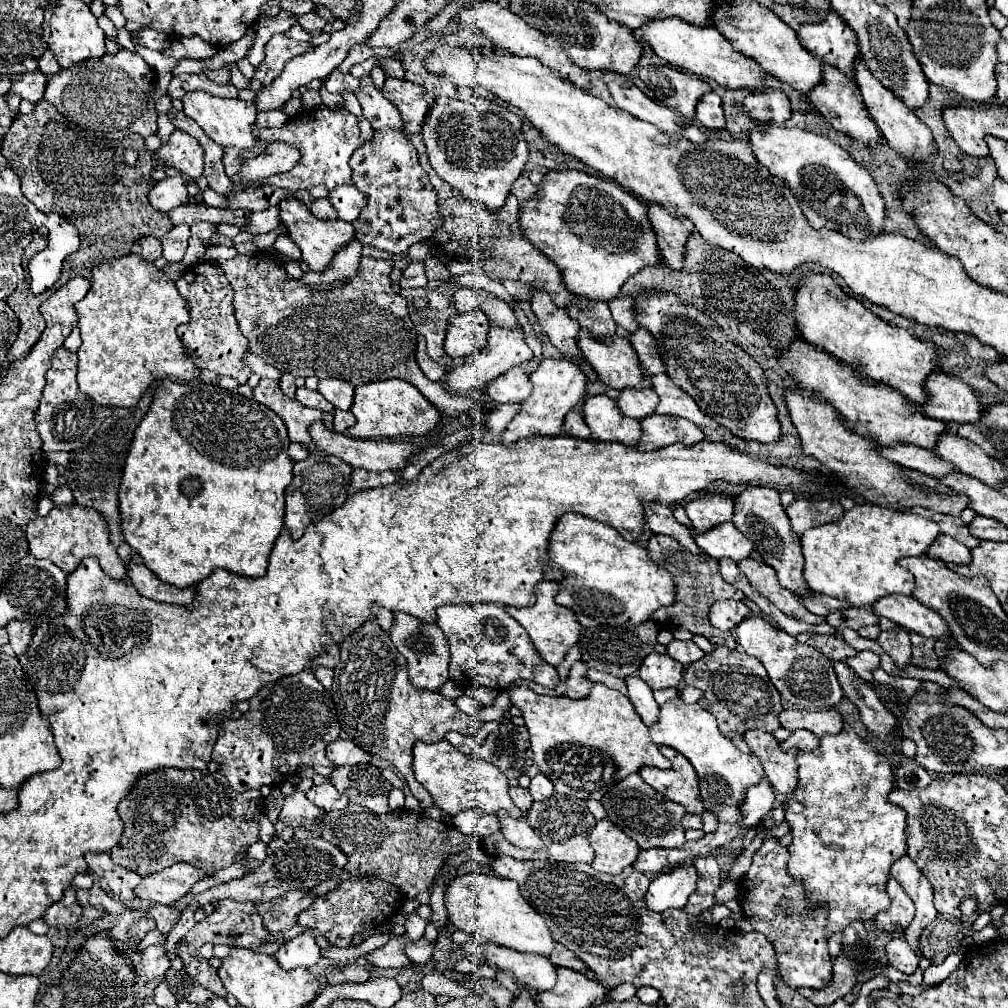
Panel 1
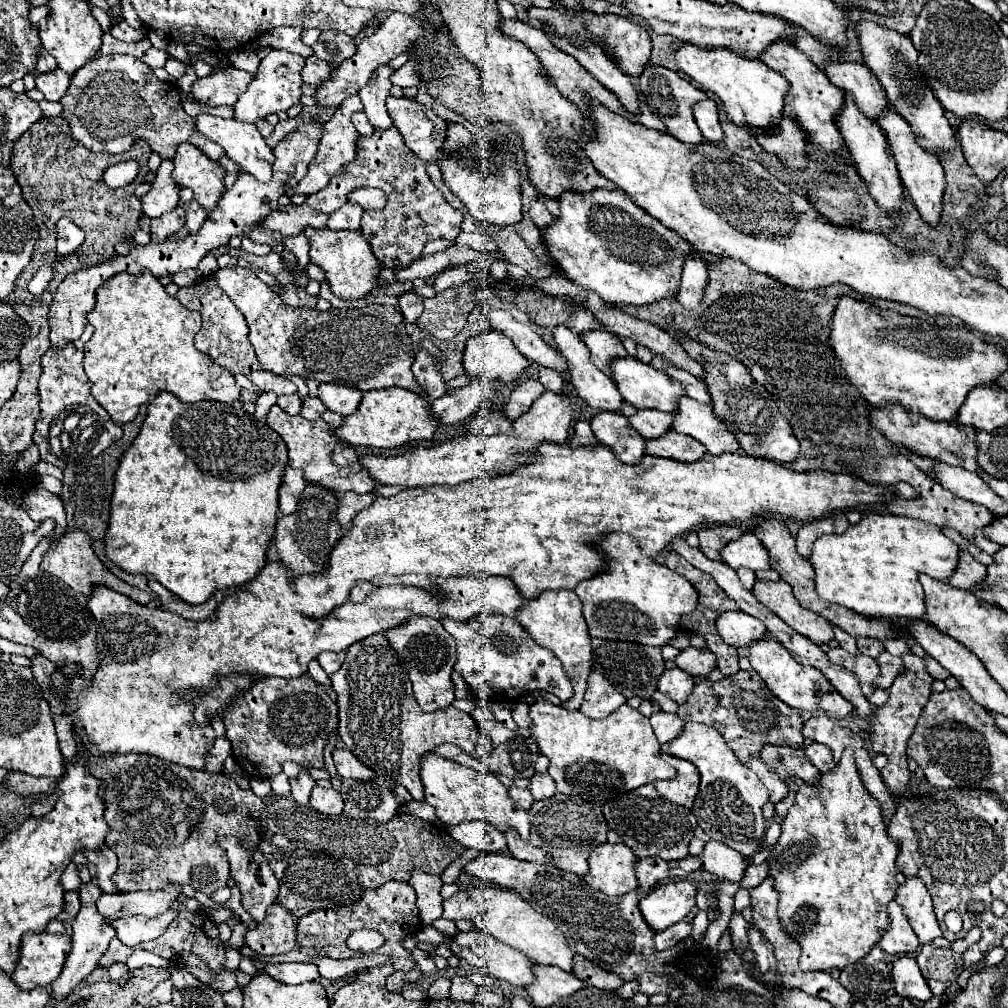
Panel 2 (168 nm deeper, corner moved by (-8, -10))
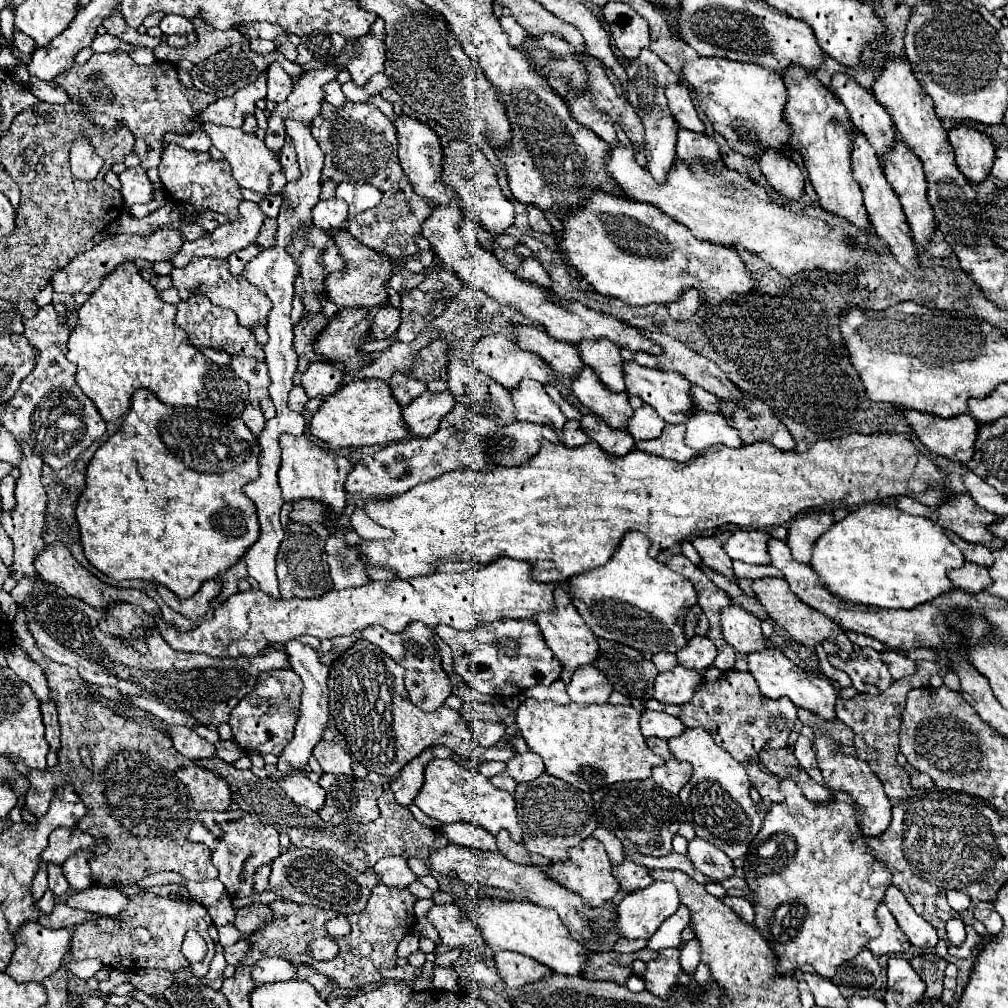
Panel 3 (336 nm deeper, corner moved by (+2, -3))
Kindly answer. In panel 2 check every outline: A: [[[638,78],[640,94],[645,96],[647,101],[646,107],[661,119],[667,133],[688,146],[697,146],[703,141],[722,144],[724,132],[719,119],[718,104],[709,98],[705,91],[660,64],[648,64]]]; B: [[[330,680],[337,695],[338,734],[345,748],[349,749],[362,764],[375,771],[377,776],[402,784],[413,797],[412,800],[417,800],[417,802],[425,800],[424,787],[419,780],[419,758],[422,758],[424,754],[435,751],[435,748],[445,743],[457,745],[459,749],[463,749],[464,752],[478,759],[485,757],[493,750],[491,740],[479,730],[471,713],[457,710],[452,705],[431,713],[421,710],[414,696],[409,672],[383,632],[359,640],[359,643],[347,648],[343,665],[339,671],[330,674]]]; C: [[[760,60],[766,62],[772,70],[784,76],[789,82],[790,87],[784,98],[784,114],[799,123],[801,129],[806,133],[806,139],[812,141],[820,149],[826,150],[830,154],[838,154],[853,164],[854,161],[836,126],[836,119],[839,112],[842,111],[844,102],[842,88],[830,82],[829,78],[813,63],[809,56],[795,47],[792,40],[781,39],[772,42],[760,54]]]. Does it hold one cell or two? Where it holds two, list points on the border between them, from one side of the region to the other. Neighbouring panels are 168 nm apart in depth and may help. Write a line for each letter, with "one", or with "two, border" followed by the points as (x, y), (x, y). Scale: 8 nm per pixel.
A: two, border (707, 97), (700, 100), (691, 109), (694, 121), (704, 140)
B: one
C: one

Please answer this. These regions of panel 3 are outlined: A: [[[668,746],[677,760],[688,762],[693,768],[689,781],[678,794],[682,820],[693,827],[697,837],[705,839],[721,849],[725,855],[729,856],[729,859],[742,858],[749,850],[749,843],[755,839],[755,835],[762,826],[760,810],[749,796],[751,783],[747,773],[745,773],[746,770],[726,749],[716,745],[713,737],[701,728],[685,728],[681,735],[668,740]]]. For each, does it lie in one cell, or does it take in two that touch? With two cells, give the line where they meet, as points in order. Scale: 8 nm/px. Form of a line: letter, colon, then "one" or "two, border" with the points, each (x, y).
A: one

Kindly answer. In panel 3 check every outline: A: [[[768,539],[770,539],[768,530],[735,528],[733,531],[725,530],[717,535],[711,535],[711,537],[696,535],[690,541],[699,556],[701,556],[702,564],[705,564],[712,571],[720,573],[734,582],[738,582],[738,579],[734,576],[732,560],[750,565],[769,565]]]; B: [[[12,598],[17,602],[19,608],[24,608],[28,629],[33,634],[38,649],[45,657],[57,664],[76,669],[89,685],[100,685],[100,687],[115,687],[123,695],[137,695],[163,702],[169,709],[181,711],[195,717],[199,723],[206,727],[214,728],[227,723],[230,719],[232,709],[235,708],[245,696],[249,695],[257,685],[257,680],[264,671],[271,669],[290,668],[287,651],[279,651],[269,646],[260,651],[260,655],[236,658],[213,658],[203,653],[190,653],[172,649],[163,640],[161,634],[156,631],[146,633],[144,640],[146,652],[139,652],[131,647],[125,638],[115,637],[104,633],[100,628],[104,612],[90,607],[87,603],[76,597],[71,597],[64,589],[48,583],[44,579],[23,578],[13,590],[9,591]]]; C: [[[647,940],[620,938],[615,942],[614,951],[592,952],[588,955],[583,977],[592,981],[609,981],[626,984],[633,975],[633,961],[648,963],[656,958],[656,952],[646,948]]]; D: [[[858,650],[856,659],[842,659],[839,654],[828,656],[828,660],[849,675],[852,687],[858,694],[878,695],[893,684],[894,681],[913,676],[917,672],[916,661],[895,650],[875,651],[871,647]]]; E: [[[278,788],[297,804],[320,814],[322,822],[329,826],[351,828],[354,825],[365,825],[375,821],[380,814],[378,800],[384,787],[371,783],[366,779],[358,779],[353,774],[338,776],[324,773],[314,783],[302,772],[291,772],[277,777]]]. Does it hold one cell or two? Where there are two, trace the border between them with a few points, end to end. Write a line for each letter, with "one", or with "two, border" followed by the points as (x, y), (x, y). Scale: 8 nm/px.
A: two, border (732, 531), (723, 546), (724, 552), (732, 559)
B: one
C: two, border (646, 948), (628, 953), (614, 950)
D: two, border (882, 652), (881, 657), (890, 676), (894, 680)
E: two, border (318, 781), (318, 784), (325, 792), (324, 801), (319, 812)

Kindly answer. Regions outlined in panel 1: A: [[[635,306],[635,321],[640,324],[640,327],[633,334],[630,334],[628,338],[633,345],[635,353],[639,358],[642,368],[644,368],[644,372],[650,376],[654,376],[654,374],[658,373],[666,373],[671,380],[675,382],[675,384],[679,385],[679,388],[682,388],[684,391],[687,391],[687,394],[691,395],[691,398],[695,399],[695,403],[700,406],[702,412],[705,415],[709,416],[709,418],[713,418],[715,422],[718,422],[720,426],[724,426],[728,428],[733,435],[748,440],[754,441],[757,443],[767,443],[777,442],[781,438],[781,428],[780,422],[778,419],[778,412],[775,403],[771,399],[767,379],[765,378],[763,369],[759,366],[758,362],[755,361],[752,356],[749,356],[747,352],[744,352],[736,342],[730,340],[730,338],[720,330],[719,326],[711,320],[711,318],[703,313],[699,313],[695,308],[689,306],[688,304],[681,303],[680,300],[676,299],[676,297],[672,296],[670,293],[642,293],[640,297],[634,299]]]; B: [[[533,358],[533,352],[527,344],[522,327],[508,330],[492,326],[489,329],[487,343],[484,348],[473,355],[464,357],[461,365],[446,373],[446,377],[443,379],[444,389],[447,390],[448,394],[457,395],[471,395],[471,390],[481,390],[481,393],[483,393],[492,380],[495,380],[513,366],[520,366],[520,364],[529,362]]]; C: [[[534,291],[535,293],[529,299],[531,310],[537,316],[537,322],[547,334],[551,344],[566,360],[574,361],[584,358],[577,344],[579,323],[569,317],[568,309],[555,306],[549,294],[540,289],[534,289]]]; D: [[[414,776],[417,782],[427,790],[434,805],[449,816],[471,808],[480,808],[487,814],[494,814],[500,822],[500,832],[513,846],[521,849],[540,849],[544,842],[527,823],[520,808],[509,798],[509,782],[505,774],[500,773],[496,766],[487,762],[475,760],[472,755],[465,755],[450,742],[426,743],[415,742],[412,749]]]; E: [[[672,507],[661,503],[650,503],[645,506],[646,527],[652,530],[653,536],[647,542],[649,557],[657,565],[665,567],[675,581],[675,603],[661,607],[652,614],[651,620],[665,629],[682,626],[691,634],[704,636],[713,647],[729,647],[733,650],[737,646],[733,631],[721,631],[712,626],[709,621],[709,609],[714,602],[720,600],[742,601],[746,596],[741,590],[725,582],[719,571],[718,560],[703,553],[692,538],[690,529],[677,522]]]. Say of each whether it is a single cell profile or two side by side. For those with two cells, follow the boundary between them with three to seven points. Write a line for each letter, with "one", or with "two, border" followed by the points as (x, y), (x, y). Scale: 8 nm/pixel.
A: two, border (640, 327), (642, 326), (652, 337), (666, 372)
B: one
C: one
D: two, border (496, 814), (503, 808), (515, 818), (524, 817)
E: two, border (654, 535), (664, 534), (670, 536), (693, 554), (704, 554)

